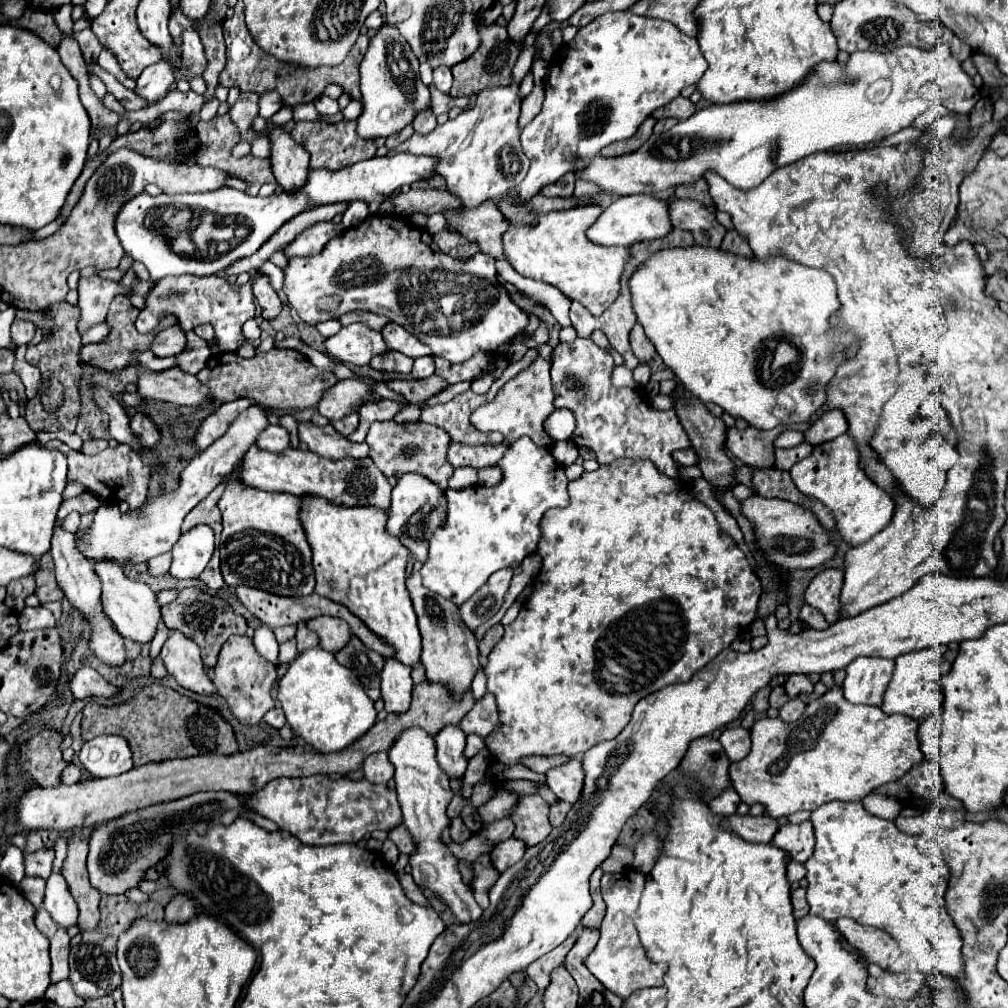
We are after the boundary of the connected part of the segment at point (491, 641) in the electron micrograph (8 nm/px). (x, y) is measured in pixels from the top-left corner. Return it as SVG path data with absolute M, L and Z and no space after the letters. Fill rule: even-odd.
M498 623L498 625L494 625L494 627L490 627L486 633L484 633L484 637L480 639L480 643L478 643L478 647L480 647L480 661L484 663L486 661L486 655L490 653L490 649L496 645L496 641L500 639L504 635L504 627Z

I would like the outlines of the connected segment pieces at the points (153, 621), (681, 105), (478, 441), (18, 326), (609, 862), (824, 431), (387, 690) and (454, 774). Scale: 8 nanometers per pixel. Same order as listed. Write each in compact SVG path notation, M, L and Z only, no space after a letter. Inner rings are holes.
M114 559L94 561L94 571L102 581L102 609L122 637L128 637L138 643L148 643L156 633L156 625L160 619L160 605L156 603L156 593L146 583L132 583L124 575L124 567L126 563Z
M678 95L678 97L676 97L676 99L672 99L668 105L664 105L664 107L660 107L660 109L656 109L652 115L654 115L654 119L662 119L662 117L686 119L686 117L690 117L694 111L696 111L696 109L694 109L692 101L690 101L690 99L686 99L686 97L682 97L682 95Z
M530 349L530 351L526 351L526 355L524 355L520 361L510 363L510 367L502 373L502 377L500 377L500 379L496 379L496 381L492 383L492 387L490 387L490 391L488 391L488 393L484 393L484 395L476 395L476 393L472 393L472 391L464 391L464 393L456 395L452 401L448 401L446 405L426 407L426 409L422 411L420 421L442 427L444 431L448 431L448 435L450 435L450 439L452 439L452 441L462 443L462 445L492 445L492 443L502 443L502 435L498 435L498 433L482 433L482 431L478 431L478 429L472 425L470 415L472 415L480 405L484 405L484 403L492 401L492 399L496 397L496 393L500 391L500 387L502 387L502 385L506 385L510 379L514 379L520 371L528 369L528 365L532 365L532 361L534 361L536 357L538 357L538 349Z
M14 319L12 323L12 343L14 345L26 345L36 333L36 327L32 321L26 319Z
M614 845L612 853L608 855L608 859L602 863L602 869L606 873L620 873L624 869L628 869L632 863L632 851L626 851L626 847L622 845Z
M828 411L804 431L804 437L806 437L806 443L820 445L820 443L836 439L844 431L846 431L846 419L842 411Z
M384 659L384 669L380 673L380 689L382 699L386 705L386 711L402 713L410 705L410 693L412 693L412 679L410 679L410 667L400 663L398 659Z
M448 725L438 733L436 741L436 761L440 769L448 775L448 779L462 779L468 767L468 759L464 757L466 733L458 725Z

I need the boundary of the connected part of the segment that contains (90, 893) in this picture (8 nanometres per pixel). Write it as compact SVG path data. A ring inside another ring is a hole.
M76 833L68 841L68 857L62 867L62 877L66 879L68 889L80 911L80 917L78 917L80 933L94 931L100 923L100 913L98 913L100 891L96 891L88 881L86 853L88 853L88 843L82 839L82 835Z

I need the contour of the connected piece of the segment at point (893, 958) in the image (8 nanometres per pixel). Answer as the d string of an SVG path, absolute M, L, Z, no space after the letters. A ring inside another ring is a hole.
M840 917L836 921L836 927L858 951L862 951L862 955L870 963L880 965L884 971L904 971L906 969L906 961L902 957L898 943L890 935L886 935L886 931L860 925L858 921L850 917Z

